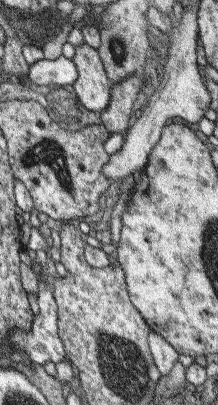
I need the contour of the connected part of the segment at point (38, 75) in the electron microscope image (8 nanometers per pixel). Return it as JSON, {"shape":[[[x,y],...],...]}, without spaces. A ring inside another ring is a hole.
{"shape":[[[63,55],[48,60],[41,59],[28,66],[26,78],[31,84],[39,87],[53,84],[56,86],[73,85],[77,79],[78,71],[73,59]]]}

